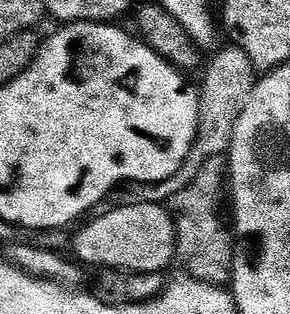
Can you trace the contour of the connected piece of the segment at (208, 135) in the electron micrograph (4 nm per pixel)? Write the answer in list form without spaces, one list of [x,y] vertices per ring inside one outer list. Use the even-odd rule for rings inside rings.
[[[226,45],[223,51],[213,52],[214,60],[207,62],[204,67],[206,80],[198,91],[198,132],[194,138],[194,144],[190,150],[190,156],[180,165],[180,169],[172,177],[168,177],[159,183],[124,183],[121,187],[115,187],[109,191],[94,207],[93,217],[105,217],[112,213],[112,209],[124,209],[128,205],[148,205],[149,203],[169,204],[175,195],[180,194],[204,169],[212,157],[226,155],[230,150],[232,133],[236,129],[238,115],[244,109],[248,97],[254,91],[256,82],[256,68],[248,59],[248,53],[244,49],[233,45]]]

